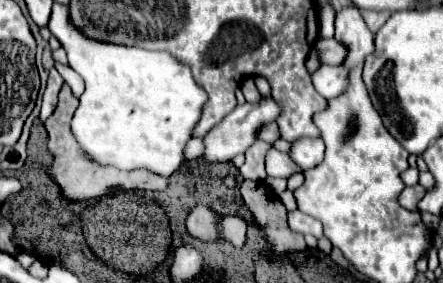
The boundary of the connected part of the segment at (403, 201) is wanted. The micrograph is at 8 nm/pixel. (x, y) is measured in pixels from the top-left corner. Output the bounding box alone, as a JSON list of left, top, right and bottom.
[400,185,424,211]

